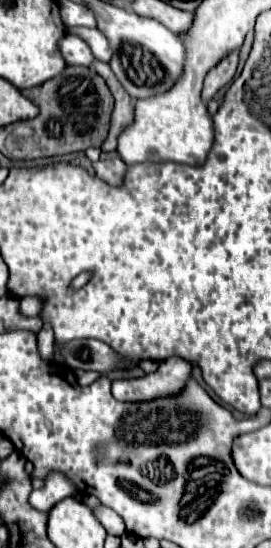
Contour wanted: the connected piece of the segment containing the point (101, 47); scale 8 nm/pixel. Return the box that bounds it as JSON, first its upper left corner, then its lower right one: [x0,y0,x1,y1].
[67,27,111,63]

